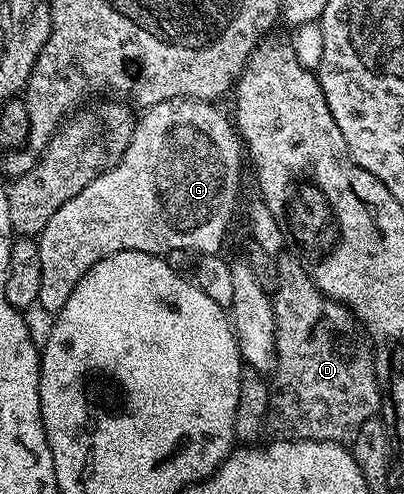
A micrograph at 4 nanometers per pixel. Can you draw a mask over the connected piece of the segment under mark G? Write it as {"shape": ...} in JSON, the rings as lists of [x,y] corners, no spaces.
{"shape":[[[174,98],[165,100],[161,104],[153,104],[142,111],[141,117],[136,124],[133,132],[132,143],[125,150],[119,163],[108,167],[103,174],[99,174],[87,187],[82,188],[77,196],[61,205],[57,212],[50,216],[48,223],[37,236],[39,244],[39,259],[41,260],[41,288],[37,301],[45,308],[49,308],[51,314],[58,314],[61,308],[65,308],[65,300],[69,300],[69,292],[77,288],[81,276],[97,260],[105,260],[105,256],[113,256],[117,252],[145,252],[146,254],[157,254],[168,256],[175,250],[192,252],[196,250],[196,255],[216,254],[223,249],[223,236],[227,232],[227,224],[231,220],[231,212],[235,208],[235,197],[239,194],[239,154],[241,158],[241,139],[233,125],[232,119],[227,118],[218,110],[218,105],[212,104],[207,100],[197,98]]]}

